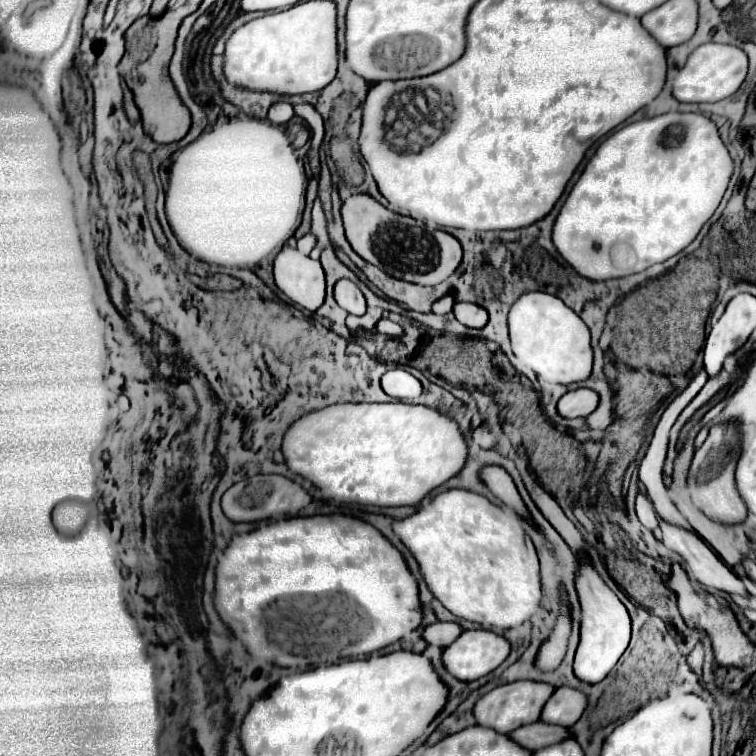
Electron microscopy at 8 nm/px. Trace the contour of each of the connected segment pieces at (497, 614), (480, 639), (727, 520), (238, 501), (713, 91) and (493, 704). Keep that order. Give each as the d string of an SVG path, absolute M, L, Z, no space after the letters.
M448 489L448 491L442 491L438 493L436 497L432 497L428 503L424 503L416 513L408 515L408 517L402 517L402 519L396 519L392 523L392 531L396 533L396 537L408 547L408 551L414 555L414 559L418 561L418 567L420 567L420 575L424 579L424 583L428 585L428 591L456 617L460 619L466 619L466 621L472 621L472 623L478 623L482 625L484 629L500 629L500 631L506 631L506 629L512 629L512 627L518 627L522 625L524 621L528 621L540 607L540 567L538 567L538 557L536 557L536 551L534 551L534 545L530 541L530 537L526 535L526 531L522 529L522 523L520 519L510 513L510 511L504 511L496 505L492 505L486 497L478 495L478 493L472 493L472 491L464 491L464 489Z
M484 629L464 631L442 653L446 671L460 681L474 681L494 671L510 653L510 643Z
M732 423L718 425L710 431L704 445L694 453L688 469L688 493L694 505L714 523L738 525L746 519L746 507L734 487L734 467L740 451L740 435Z
M254 475L248 481L242 479L242 481L234 483L220 499L224 515L236 523L238 521L260 521L260 519L268 519L274 515L298 511L308 503L310 503L308 495L282 475Z
M704 43L696 47L688 55L684 67L680 67L678 75L672 81L672 95L682 103L704 103L704 101L714 103L714 101L726 99L740 87L740 83L746 77L746 69L748 69L746 53L740 51L738 47Z
M514 681L508 685L500 685L492 691L488 691L484 697L480 697L472 709L474 719L482 727L496 729L498 733L508 733L514 731L522 725L528 725L532 721L538 721L538 715L546 703L546 699L552 695L554 687L546 683L536 683L536 681Z

